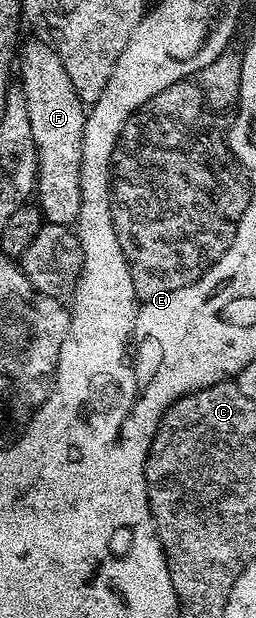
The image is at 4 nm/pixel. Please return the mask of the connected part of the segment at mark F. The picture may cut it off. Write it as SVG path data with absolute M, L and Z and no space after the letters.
M33 39L19 51L19 90L27 101L27 117L37 146L37 186L35 203L44 222L68 227L76 224L81 204L81 162L86 104L81 102L71 77L63 69L59 53L48 42Z

